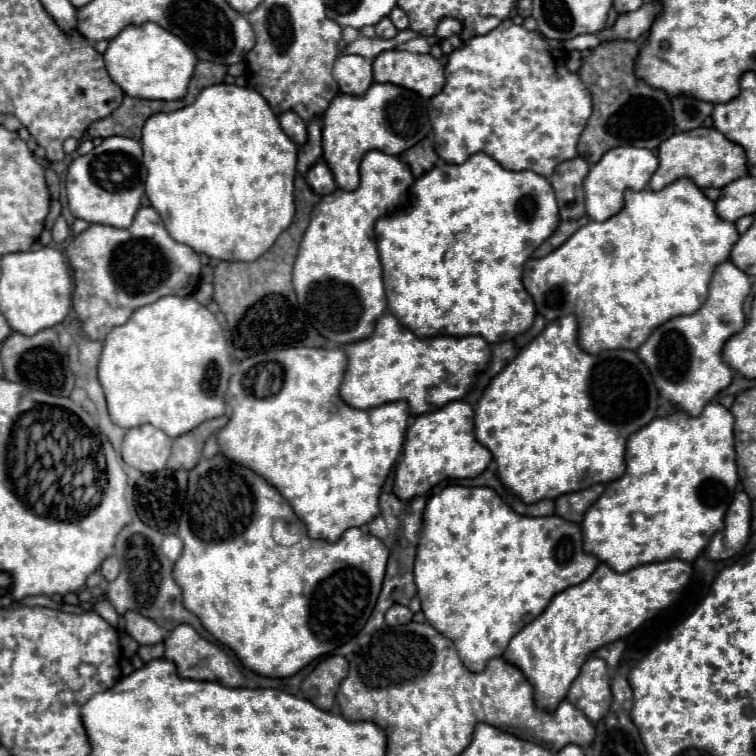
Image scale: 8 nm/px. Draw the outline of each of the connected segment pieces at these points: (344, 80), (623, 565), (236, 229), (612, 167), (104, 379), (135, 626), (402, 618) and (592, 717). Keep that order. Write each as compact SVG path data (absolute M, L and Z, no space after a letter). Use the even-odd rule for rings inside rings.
M342 54L336 58L332 74L344 94L364 94L372 80L372 60L358 54Z
M708 402L700 416L690 416L678 410L670 416L654 418L650 426L634 432L626 444L624 476L610 482L604 494L590 506L584 516L584 550L618 572L626 572L640 564L664 562L670 558L692 562L708 546L710 538L722 530L724 514L734 498L738 474L732 426L734 418L730 410L718 402Z
M214 84L204 88L196 102L180 108L176 112L166 112L166 114L154 114L148 118L148 122L144 124L142 130L142 140L140 140L142 148L144 148L144 166L148 170L148 178L146 178L146 196L150 198L150 204L158 210L158 214L162 216L168 234L176 240L182 242L190 248L194 248L200 254L206 254L210 258L218 258L218 260L242 260L242 262L250 262L260 258L272 244L274 240L292 224L294 218L294 176L296 176L296 152L298 146L282 132L276 114L270 110L268 102L252 88L240 88L236 84Z
M616 146L608 150L586 174L584 178L584 206L590 220L604 222L610 214L616 214L624 206L624 190L644 190L650 182L654 170L658 168L658 158L650 150L642 150L636 146Z
M170 296L138 308L126 324L112 328L104 340L104 350L98 362L98 380L104 388L108 414L114 424L122 428L152 424L164 430L170 438L178 438L202 422L226 412L224 392L232 374L230 366L232 360L226 350L224 330L216 316L192 296Z
M126 612L124 614L126 618L126 632L138 642L138 644L160 644L164 640L164 634L162 634L162 628L150 620L150 618L144 618L142 614L138 612Z
M394 604L388 612L386 612L386 624L388 626L400 626L402 622L410 622L412 620L412 612L402 606L402 604Z
M588 658L580 668L578 678L572 682L566 698L580 708L590 722L604 718L612 702L606 662L602 658Z

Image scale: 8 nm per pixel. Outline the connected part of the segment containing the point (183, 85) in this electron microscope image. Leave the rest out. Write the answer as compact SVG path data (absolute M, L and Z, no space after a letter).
M154 22L130 24L110 40L104 52L104 62L110 78L130 96L146 100L180 100L188 90L194 66L198 62L194 50L176 34Z

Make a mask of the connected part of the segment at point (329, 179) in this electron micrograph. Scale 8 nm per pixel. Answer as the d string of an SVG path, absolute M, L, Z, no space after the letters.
M318 160L306 174L306 182L310 184L310 188L318 194L318 196L326 196L330 192L336 190L336 182L334 176L330 174L330 168L326 166L324 160Z

